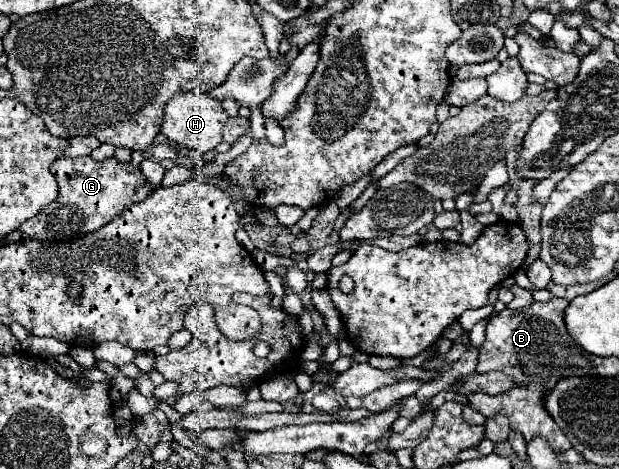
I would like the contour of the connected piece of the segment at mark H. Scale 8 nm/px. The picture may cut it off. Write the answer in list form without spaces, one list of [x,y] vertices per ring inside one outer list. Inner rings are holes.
[[[186,91],[170,99],[164,111],[164,123],[162,123],[162,135],[166,135],[170,141],[190,147],[198,153],[206,153],[222,143],[222,127],[228,121],[228,115],[220,101],[216,101],[210,91]]]

